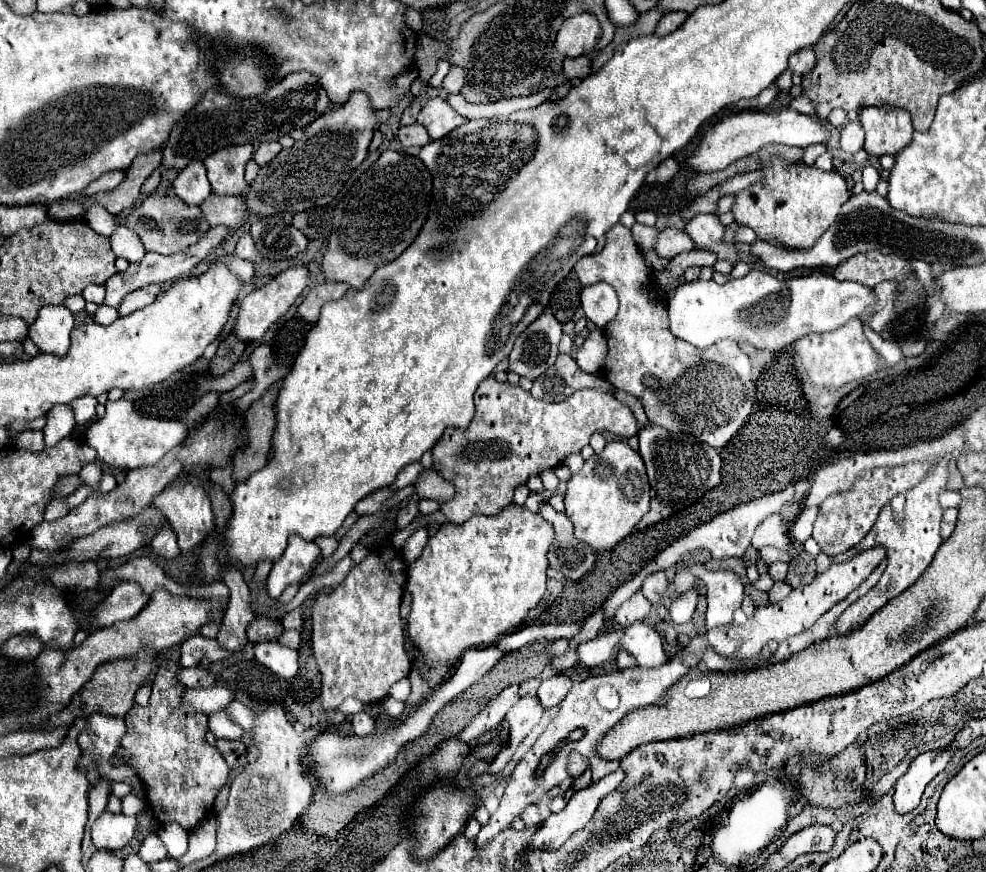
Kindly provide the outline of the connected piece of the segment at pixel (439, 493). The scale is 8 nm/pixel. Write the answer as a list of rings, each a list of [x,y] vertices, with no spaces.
[[[427,469],[419,475],[419,479],[415,483],[415,491],[419,497],[435,499],[437,503],[445,503],[455,495],[455,487],[451,485],[451,481],[443,479],[433,469]]]

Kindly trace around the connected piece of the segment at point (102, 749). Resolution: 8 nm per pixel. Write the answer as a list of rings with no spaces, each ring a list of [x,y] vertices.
[[[99,714],[90,715],[87,725],[78,736],[82,751],[89,752],[101,773],[109,781],[135,783],[135,770],[128,765],[127,772],[121,772],[110,763],[112,752],[116,751],[127,730],[124,718],[109,717]]]

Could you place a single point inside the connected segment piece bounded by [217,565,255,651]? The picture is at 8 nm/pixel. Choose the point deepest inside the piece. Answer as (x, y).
(238, 615)

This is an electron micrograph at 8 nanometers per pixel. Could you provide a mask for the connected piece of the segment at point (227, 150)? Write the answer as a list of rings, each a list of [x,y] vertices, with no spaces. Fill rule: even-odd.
[[[229,145],[203,159],[213,193],[243,195],[247,189],[243,173],[247,161],[253,157],[253,151],[253,145]]]

